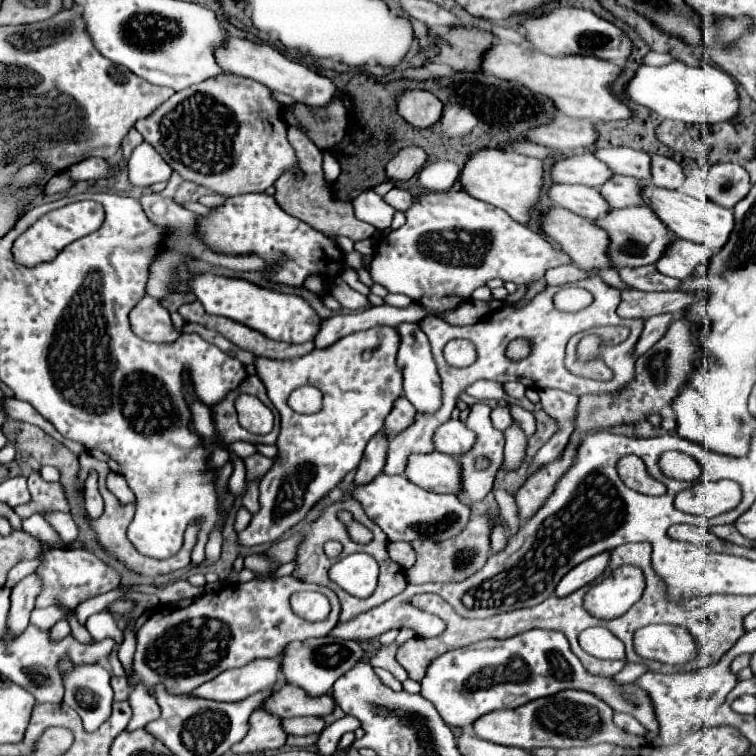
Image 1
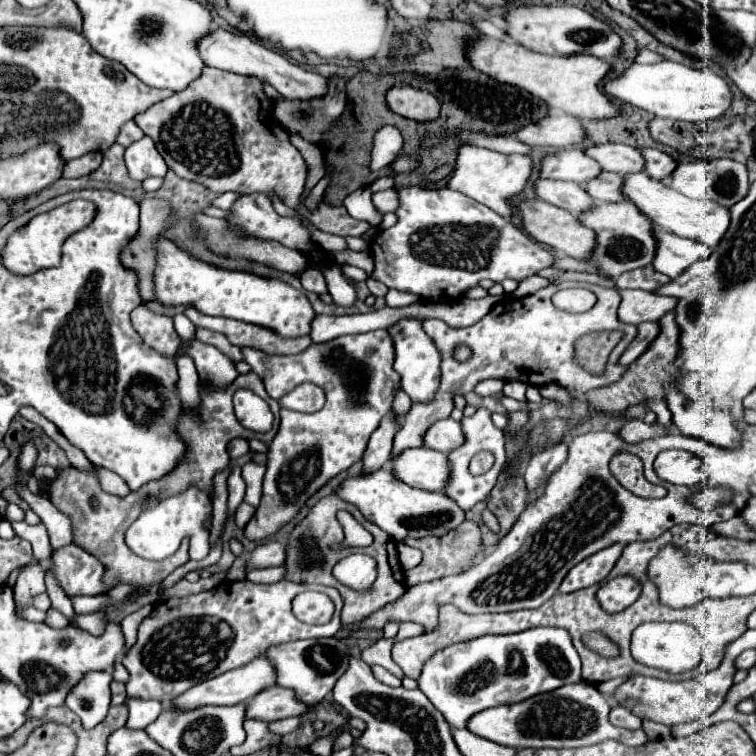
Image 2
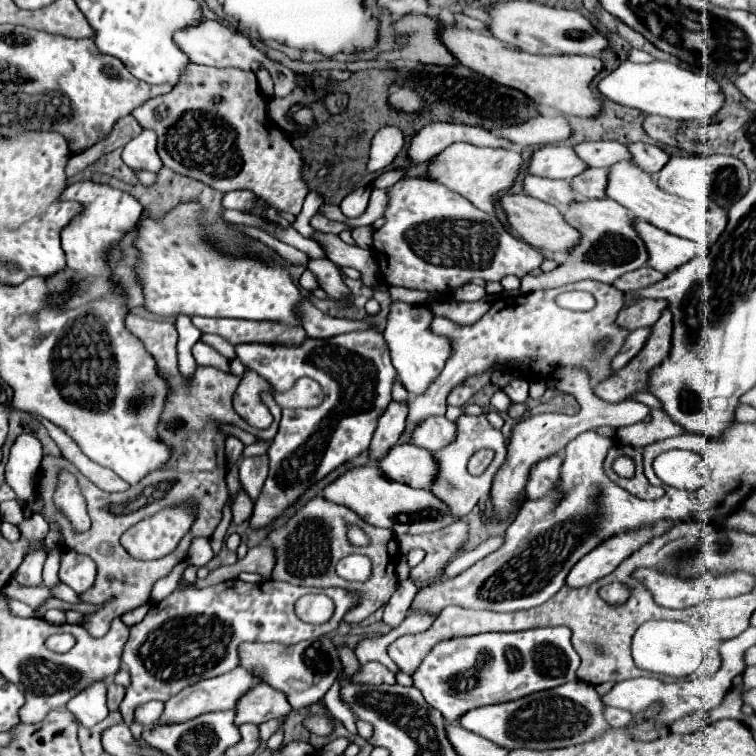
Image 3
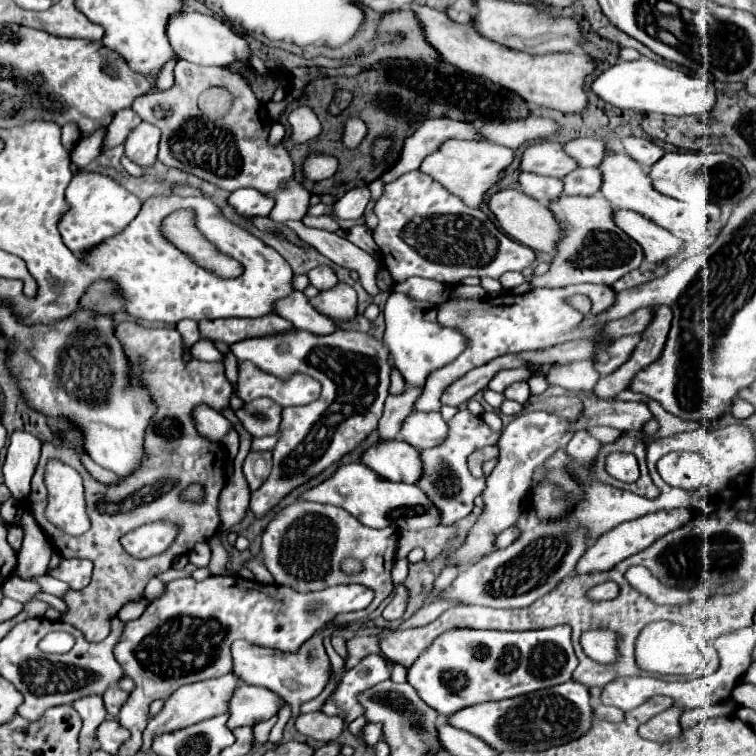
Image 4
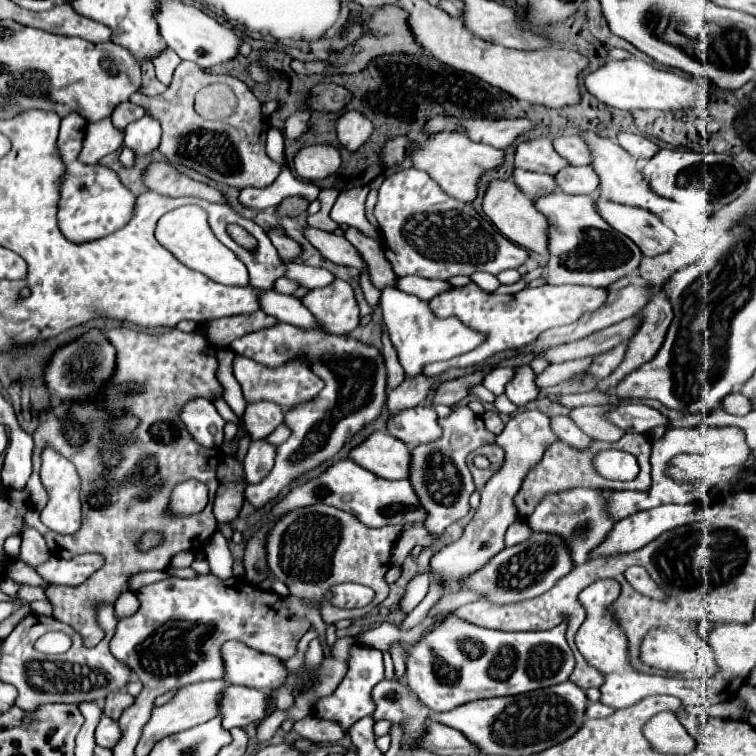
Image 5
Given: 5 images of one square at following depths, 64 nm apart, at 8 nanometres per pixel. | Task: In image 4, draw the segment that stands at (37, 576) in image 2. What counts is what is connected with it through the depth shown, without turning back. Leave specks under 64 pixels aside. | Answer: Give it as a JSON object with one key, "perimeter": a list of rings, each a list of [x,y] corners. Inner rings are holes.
{"perimeter":[[[24,532],[24,542],[18,552],[18,572],[22,578],[46,574],[52,548],[42,532]]]}

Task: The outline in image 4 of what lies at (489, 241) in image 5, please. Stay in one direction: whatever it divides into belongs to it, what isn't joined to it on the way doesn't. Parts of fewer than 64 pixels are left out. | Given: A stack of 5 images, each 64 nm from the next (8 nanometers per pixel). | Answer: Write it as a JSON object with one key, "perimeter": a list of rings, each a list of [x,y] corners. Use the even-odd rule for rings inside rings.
{"perimeter":[[[406,172],[390,184],[384,184],[384,192],[374,208],[378,216],[378,228],[374,240],[380,248],[380,258],[396,282],[404,282],[410,276],[432,278],[444,284],[458,284],[464,276],[492,276],[500,278],[508,270],[524,270],[534,262],[534,250],[502,234],[494,222],[480,210],[468,208],[460,198],[452,196],[436,180],[424,172]]]}

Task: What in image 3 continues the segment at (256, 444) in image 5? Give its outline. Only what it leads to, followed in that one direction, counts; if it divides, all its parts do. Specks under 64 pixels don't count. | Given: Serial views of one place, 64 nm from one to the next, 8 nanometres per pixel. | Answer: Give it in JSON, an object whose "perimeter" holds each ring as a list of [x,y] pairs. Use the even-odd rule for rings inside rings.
{"perimeter":[[[268,456],[242,458],[240,462],[240,482],[252,500],[260,494],[260,488],[268,476]]]}

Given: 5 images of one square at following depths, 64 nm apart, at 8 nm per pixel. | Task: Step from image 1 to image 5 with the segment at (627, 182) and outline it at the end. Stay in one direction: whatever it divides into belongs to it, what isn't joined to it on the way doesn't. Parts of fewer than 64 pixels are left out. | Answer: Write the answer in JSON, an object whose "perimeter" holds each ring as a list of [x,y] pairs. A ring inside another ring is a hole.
{"perimeter":[[[566,166],[556,176],[556,188],[566,194],[594,194],[598,190],[598,176],[592,166]]]}

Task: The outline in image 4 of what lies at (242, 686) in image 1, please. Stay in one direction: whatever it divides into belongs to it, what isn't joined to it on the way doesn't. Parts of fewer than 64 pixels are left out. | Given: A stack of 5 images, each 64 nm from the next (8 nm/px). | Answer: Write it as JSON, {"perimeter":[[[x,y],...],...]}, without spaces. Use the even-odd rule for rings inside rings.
{"perimeter":[[[220,676],[216,680],[204,680],[204,682],[196,682],[196,684],[186,684],[182,688],[178,688],[164,704],[164,708],[150,718],[146,730],[144,730],[144,742],[142,742],[142,752],[150,750],[152,746],[152,740],[154,736],[160,736],[160,734],[166,734],[166,732],[176,732],[176,730],[182,730],[186,726],[192,726],[192,724],[198,724],[202,720],[208,720],[208,718],[214,718],[214,716],[220,716],[226,712],[228,708],[228,700],[234,692],[234,688],[238,686],[240,682],[236,682],[236,676]]]}

